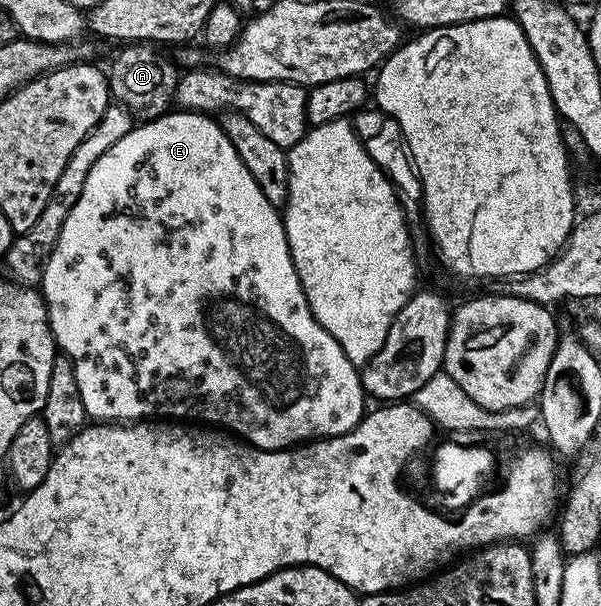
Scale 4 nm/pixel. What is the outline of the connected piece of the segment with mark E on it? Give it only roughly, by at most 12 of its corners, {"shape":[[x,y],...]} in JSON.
{"shape":[[213,117],[88,172],[42,273],[98,424],[356,428]]}

